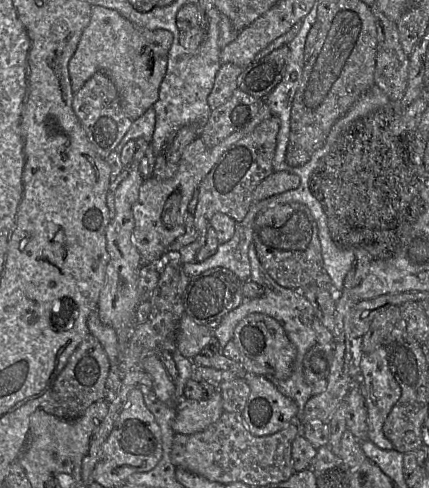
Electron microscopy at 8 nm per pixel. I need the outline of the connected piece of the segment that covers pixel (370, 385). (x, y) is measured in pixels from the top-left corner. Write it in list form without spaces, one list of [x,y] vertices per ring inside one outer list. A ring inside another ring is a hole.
[[[384,345],[377,347],[371,353],[362,353],[358,360],[361,375],[361,388],[367,409],[368,440],[383,450],[391,450],[393,444],[383,433],[383,425],[395,403],[401,396],[401,387],[390,371],[387,353]]]

